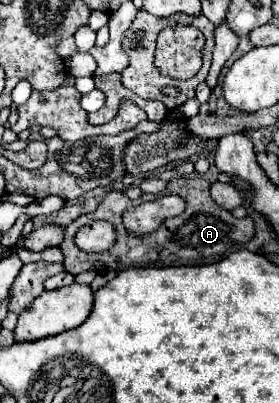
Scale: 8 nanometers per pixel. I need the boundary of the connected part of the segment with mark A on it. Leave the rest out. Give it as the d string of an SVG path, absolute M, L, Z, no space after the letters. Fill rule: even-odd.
M177 176L177 178L169 180L165 194L183 196L187 200L187 208L181 216L167 220L167 224L163 228L153 232L153 236L145 236L145 238L127 236L123 222L121 222L121 214L127 208L133 208L133 206L143 204L147 200L155 200L155 196L143 194L137 200L129 200L123 192L111 190L103 198L103 202L97 206L95 212L81 218L83 220L81 224L73 222L65 228L65 240L61 244L61 252L65 254L65 270L71 272L73 276L77 276L77 274L81 274L93 266L97 270L121 270L121 268L129 268L129 266L173 266L173 264L183 264L183 262L195 262L195 264L203 262L205 264L205 262L211 262L213 258L223 258L223 254L229 254L227 250L231 246L245 244L255 236L255 222L249 216L237 220L229 210L223 210L221 206L217 206L213 202L213 198L209 196L209 188L211 188L211 182L199 180L199 178ZM87 220L107 220L113 224L113 228L117 232L117 240L109 250L95 254L95 252L83 252L81 248L77 248L77 244L75 244L77 228L87 224Z

